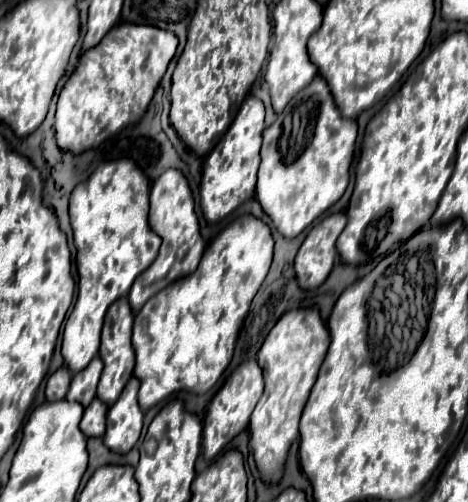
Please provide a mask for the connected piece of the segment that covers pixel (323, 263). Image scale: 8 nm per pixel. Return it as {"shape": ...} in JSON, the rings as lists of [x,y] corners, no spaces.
{"shape":[[[333,213],[309,231],[295,257],[295,275],[301,289],[315,289],[327,279],[337,255],[335,241],[345,223],[345,213]]]}

